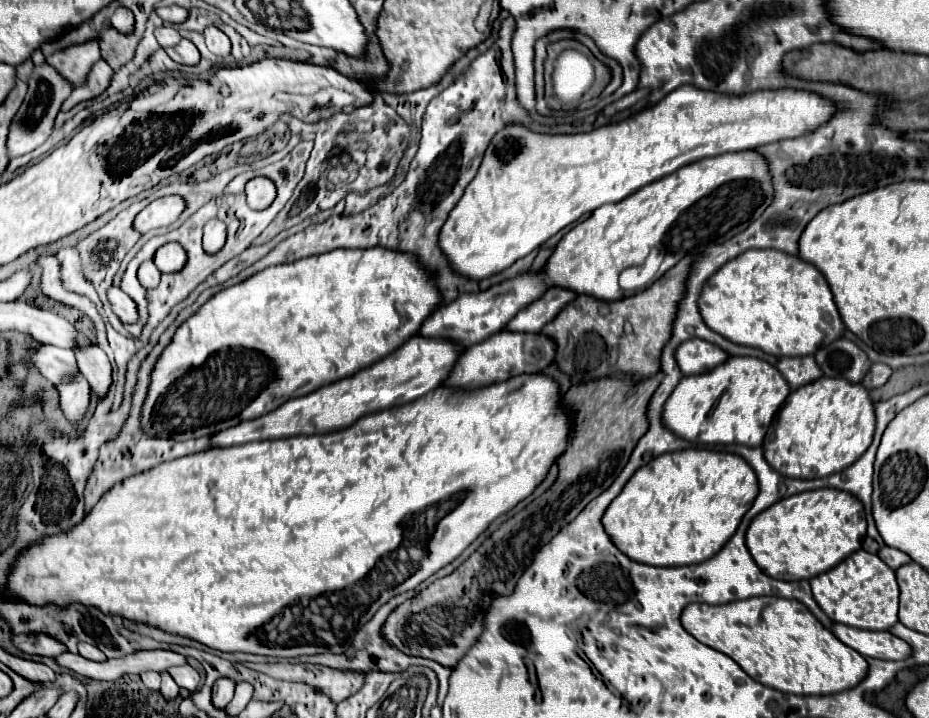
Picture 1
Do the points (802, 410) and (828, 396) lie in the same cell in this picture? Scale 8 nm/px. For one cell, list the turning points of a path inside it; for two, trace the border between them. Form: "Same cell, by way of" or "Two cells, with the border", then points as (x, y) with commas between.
Same cell, by way of (818, 396)

